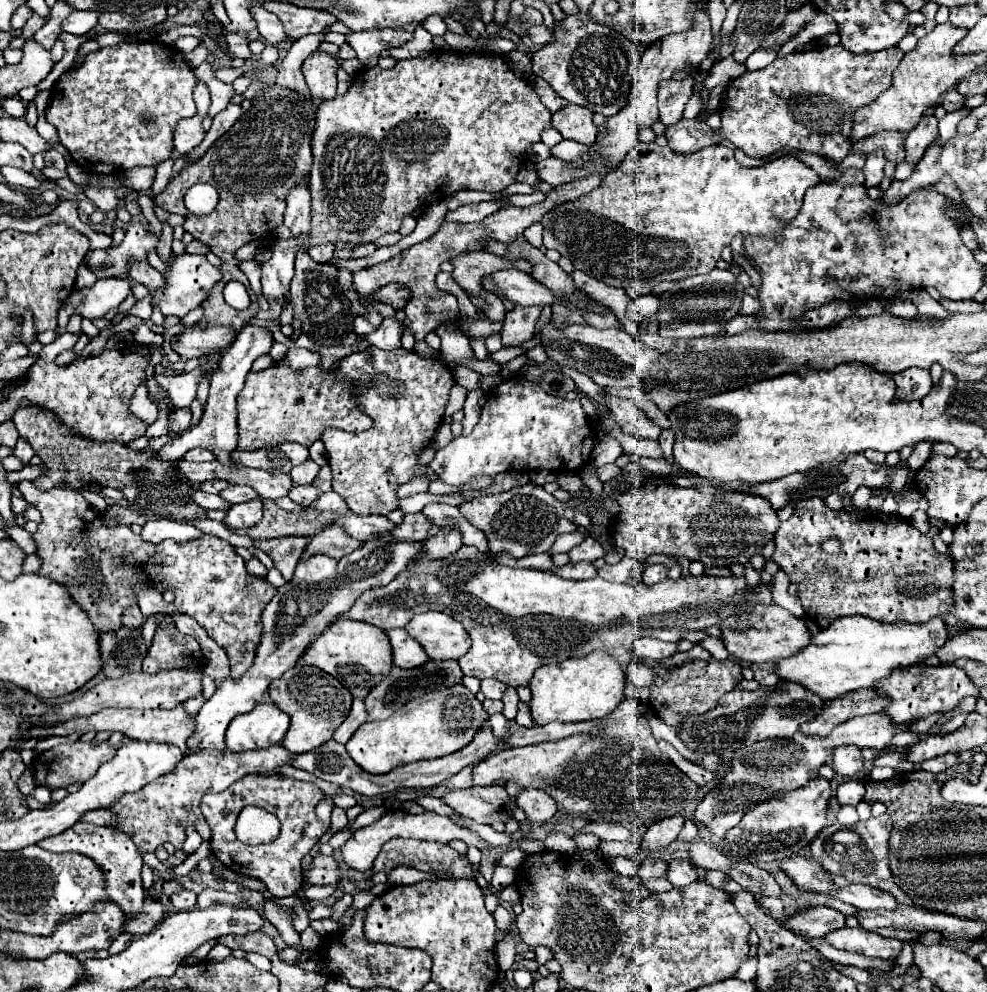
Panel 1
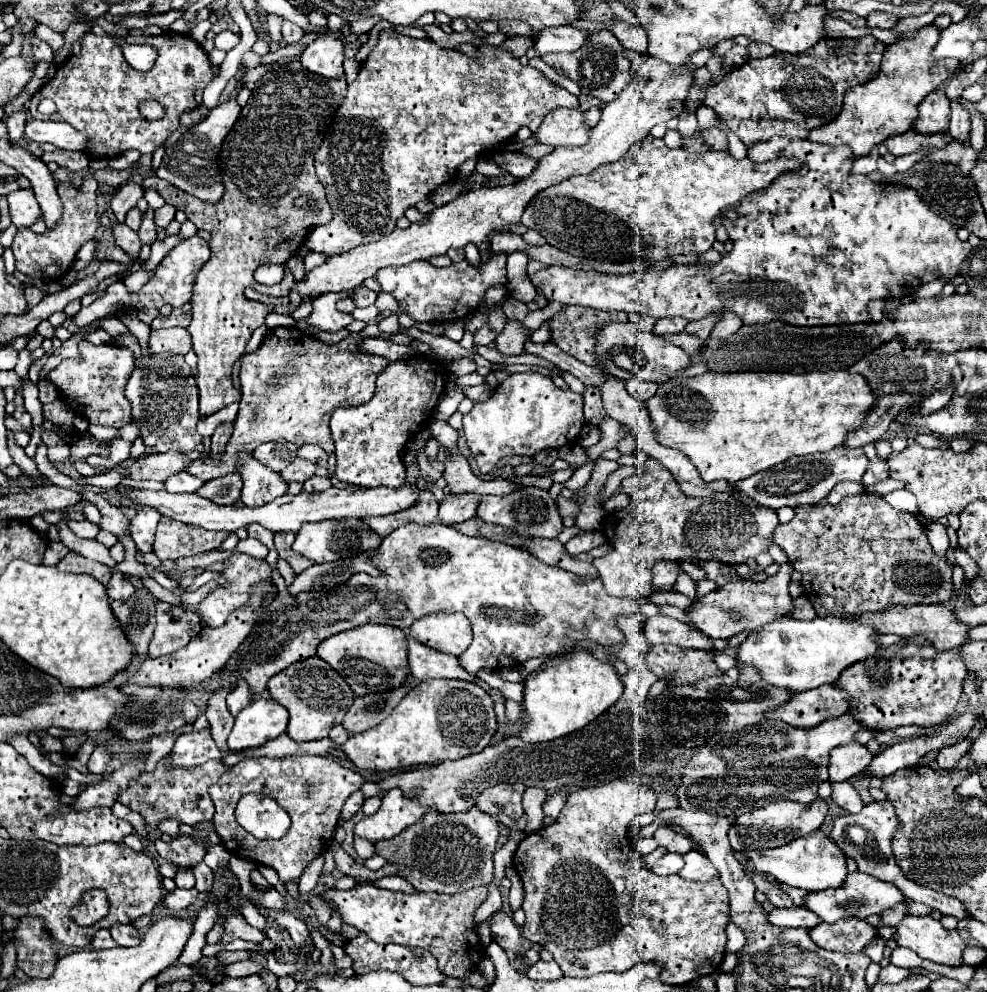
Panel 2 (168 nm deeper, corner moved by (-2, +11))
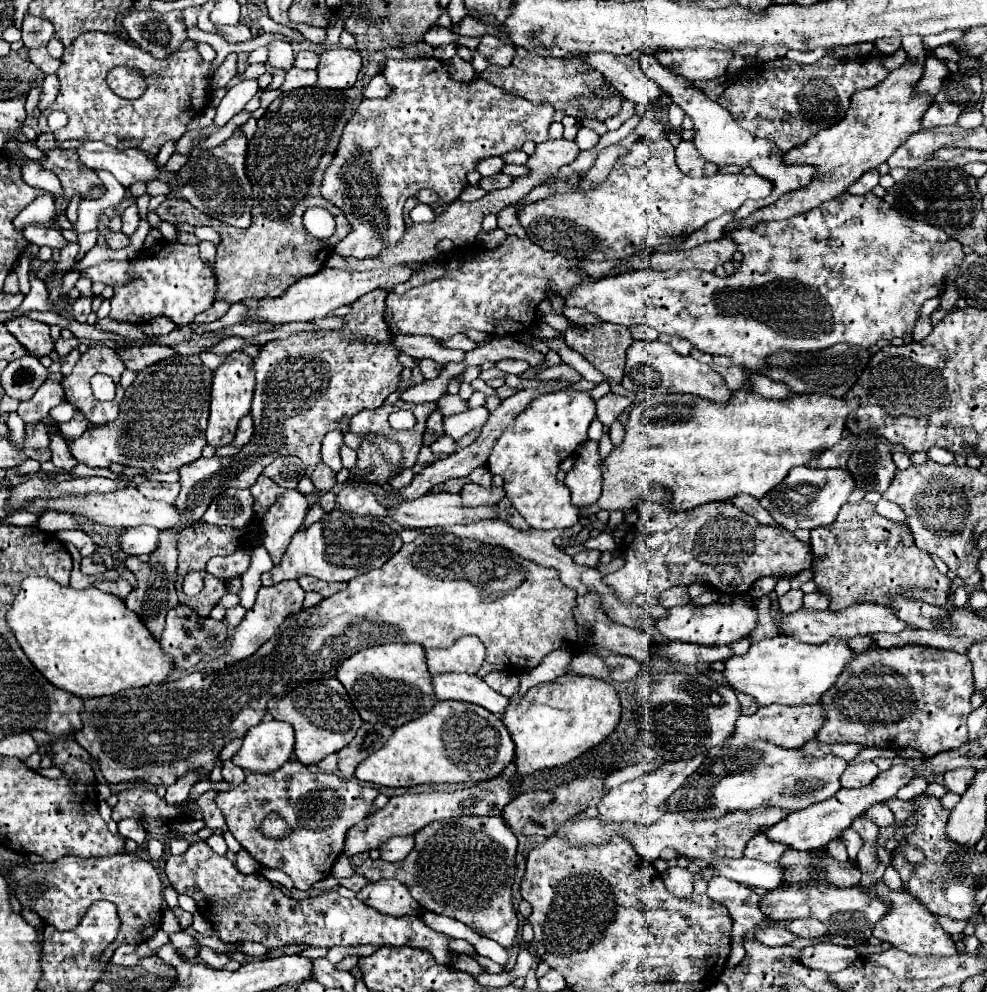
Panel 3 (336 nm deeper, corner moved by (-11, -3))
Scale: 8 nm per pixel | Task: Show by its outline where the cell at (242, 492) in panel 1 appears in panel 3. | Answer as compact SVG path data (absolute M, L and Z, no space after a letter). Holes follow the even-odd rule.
M228 488L212 500L202 520L206 524L244 528L252 518L252 502L254 498L250 490Z

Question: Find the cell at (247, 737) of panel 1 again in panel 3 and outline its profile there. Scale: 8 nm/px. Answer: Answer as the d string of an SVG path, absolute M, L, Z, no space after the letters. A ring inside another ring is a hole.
M260 722L250 728L232 762L246 772L270 774L282 768L294 750L294 732L286 722Z

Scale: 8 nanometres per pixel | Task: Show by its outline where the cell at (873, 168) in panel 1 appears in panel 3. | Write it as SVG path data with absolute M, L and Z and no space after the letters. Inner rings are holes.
M878 170L866 172L864 176L860 176L860 180L856 180L856 182L848 188L848 192L850 192L850 194L868 194L868 192L878 184L878 178L880 178Z

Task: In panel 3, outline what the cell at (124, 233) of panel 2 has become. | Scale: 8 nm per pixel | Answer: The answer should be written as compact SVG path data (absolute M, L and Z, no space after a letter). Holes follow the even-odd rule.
M108 230L108 232L106 232L106 244L108 244L108 248L112 248L112 250L124 248L124 246L128 246L128 236L122 234L122 232L112 232L112 230Z

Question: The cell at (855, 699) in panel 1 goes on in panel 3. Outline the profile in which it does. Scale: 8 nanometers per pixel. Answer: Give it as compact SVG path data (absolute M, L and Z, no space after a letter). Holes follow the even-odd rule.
M808 704L808 706L764 706L758 708L754 716L740 716L736 720L736 728L728 740L724 740L722 748L742 748L748 746L752 740L766 740L780 748L800 748L806 742L816 738L816 732L820 730L820 724L824 722L824 712L820 712L820 704Z

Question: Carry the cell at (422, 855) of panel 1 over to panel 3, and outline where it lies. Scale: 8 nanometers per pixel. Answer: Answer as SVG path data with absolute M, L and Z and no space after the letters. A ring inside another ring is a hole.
M500 816L448 818L424 826L414 834L414 842L414 850L404 860L386 862L368 858L356 872L368 882L382 878L400 880L424 910L452 916L504 948L514 946L518 918L512 904L512 884L516 880L518 840L504 820Z

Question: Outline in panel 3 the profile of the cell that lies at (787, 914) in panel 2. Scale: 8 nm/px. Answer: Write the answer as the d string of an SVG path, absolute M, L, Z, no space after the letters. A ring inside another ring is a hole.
M762 926L762 928L756 928L752 934L760 944L766 944L766 946L782 946L794 940L792 932L786 932L786 928L780 928L780 926Z

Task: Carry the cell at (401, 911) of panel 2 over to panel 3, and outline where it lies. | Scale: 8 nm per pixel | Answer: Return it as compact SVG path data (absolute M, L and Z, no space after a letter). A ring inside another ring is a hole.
M208 844L208 858L196 846L190 846L182 856L168 856L166 876L178 894L192 896L198 902L198 912L218 930L222 942L260 942L268 950L280 950L290 944L304 944L308 948L332 946L410 946L428 950L438 964L448 964L448 936L432 932L418 916L384 916L360 900L342 898L336 890L322 892L312 898L294 900L282 894L260 872L242 874L226 858L218 856Z

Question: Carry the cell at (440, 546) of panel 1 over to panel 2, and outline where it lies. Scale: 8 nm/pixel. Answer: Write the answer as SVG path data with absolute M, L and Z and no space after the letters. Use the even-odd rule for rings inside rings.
M461 494L461 496L447 496L439 506L441 524L455 526L475 516L475 506L479 504L477 494Z

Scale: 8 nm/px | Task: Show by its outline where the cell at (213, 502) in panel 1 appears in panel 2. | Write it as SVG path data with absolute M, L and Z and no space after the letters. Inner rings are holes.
M183 472L183 474L171 476L171 478L165 480L163 484L165 484L165 490L167 490L167 492L181 492L181 494L183 494L183 492L197 492L205 482L199 480L199 478L193 476L193 474Z

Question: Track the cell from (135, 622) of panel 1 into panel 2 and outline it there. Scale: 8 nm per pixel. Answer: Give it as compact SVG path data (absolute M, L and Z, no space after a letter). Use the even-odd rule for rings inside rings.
M113 572L113 576L111 576L111 588L107 590L107 594L113 600L129 600L131 594L135 594L135 588L119 572Z

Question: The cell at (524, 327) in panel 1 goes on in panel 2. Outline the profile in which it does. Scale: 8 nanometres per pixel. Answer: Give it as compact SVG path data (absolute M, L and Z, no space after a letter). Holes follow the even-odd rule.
M507 320L503 332L497 336L497 350L501 354L521 354L523 344L529 338L529 332L519 320Z

